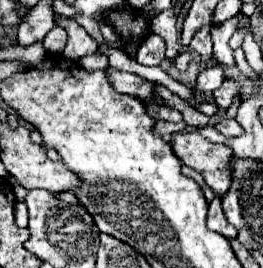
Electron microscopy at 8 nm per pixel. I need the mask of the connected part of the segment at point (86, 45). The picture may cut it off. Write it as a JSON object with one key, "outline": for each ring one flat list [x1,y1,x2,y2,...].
{"outline":[[56,18,56,24,68,32,68,44,62,52,68,60,80,60,82,56,94,54,98,50,98,42,72,18]]}

